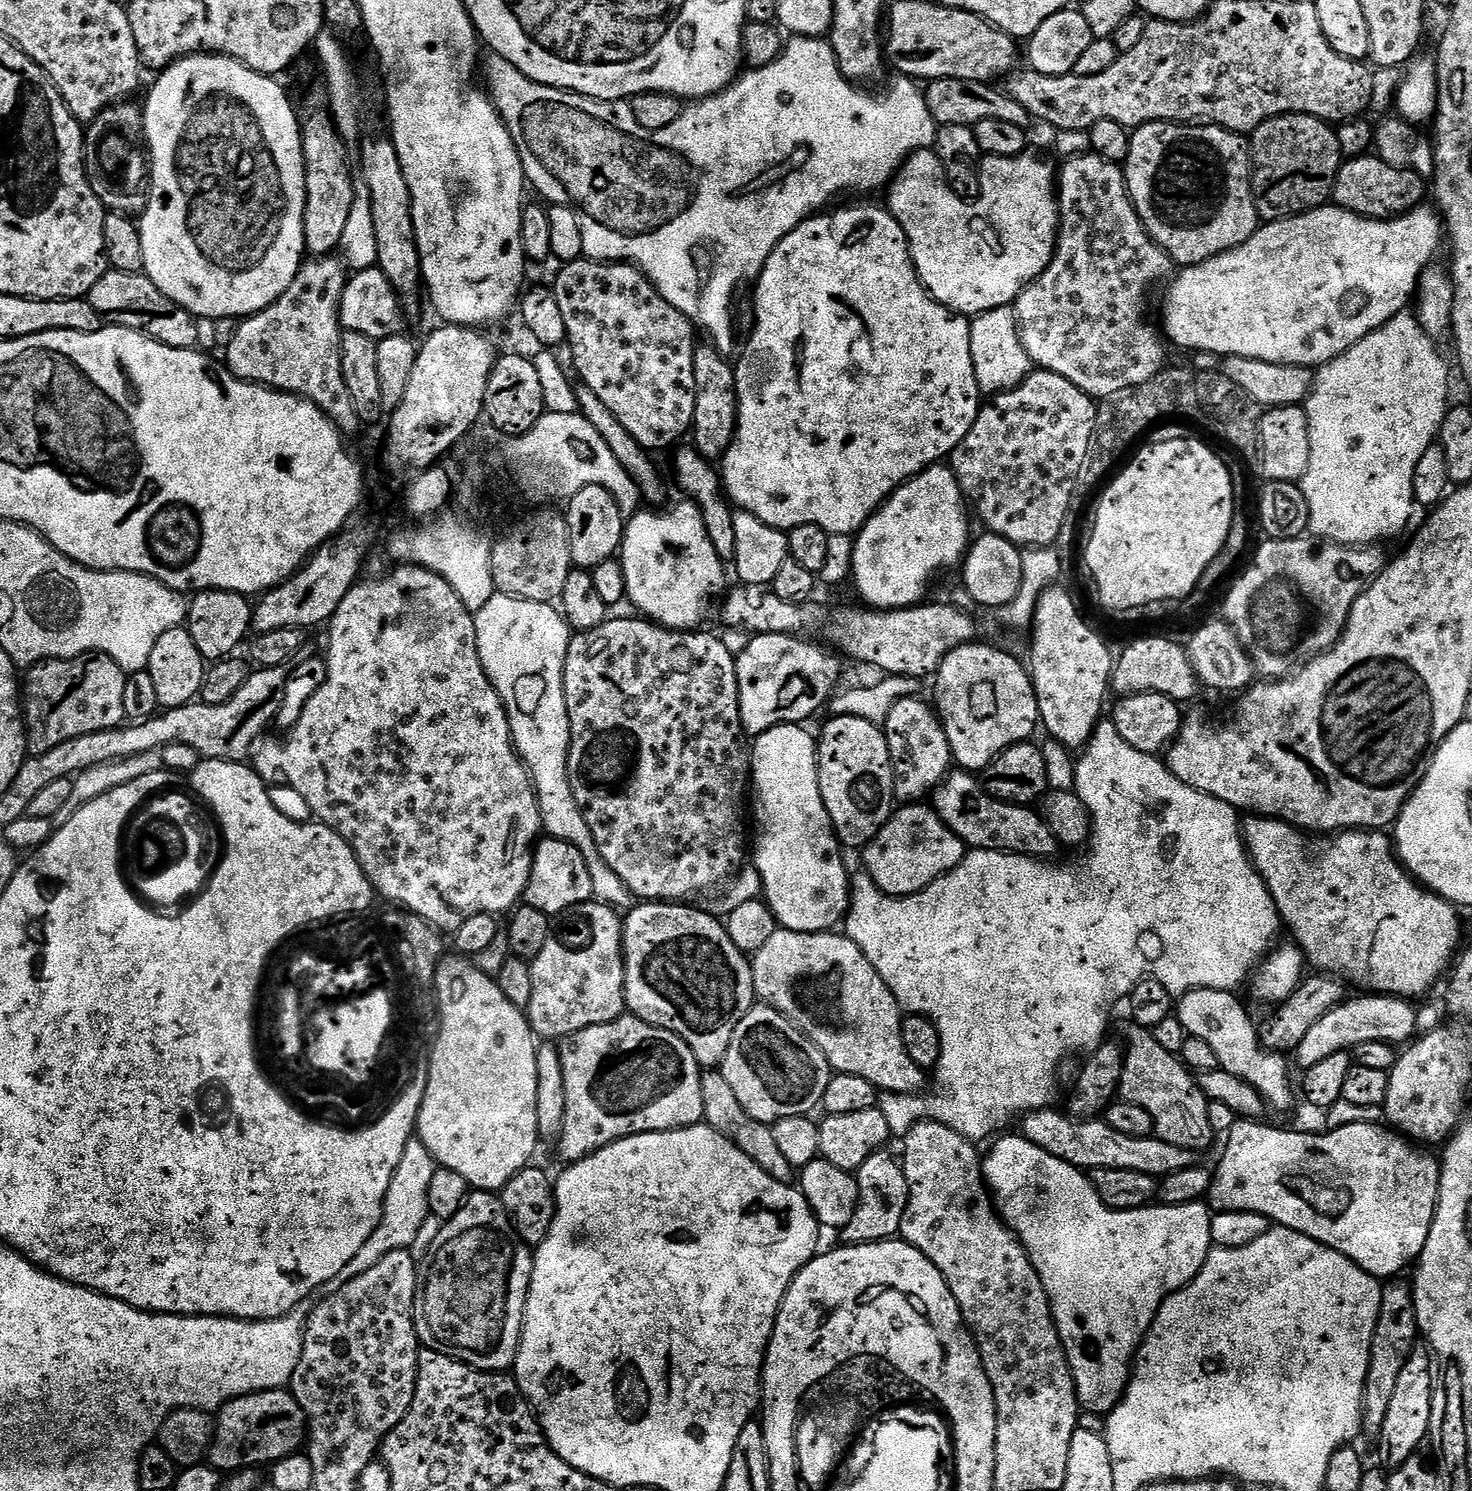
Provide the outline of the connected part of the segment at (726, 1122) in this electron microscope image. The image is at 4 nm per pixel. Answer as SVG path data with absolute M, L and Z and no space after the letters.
M708 1070L703 1073L702 1106L704 1107L703 1123L718 1130L718 1134L733 1140L738 1146L738 1150L742 1150L742 1154L746 1154L751 1160L758 1162L758 1166L762 1166L762 1170L766 1170L766 1174L770 1174L770 1178L783 1184L792 1184L797 1179L797 1169L792 1168L789 1160L781 1153L772 1133L772 1125L758 1122L754 1118L750 1118L750 1114L746 1114L746 1110L742 1110L742 1102L738 1102L734 1090L730 1090L730 1082L726 1082L723 1071Z

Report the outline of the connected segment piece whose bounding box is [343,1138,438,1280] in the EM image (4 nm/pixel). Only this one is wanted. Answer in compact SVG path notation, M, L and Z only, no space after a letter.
M413 1138L406 1142L406 1150L402 1150L402 1162L398 1162L398 1170L394 1170L394 1178L390 1182L390 1190L386 1194L384 1203L384 1217L380 1225L370 1234L366 1246L350 1258L346 1266L343 1279L349 1280L374 1266L386 1254L394 1250L408 1250L418 1236L423 1222L430 1215L428 1210L428 1195L430 1194L430 1182L437 1170L436 1159L426 1150L426 1146L419 1138Z

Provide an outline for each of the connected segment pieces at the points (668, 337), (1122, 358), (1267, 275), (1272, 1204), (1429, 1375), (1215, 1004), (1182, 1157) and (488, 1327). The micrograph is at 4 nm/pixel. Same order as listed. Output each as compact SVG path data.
M581 258L569 260L561 268L564 269L557 274L551 290L558 298L558 307L566 322L566 344L572 347L572 364L580 375L579 383L594 390L599 401L643 448L671 449L679 445L683 441L680 439L689 435L696 401L694 354L698 332L692 321L686 314L674 310L634 264Z
M1095 154L1077 155L1071 159L1065 159L1061 164L1056 181L1056 204L1060 208L1060 232L1056 235L1056 251L1052 253L1050 266L1046 266L1044 273L1034 283L1026 285L1020 292L1020 297L1016 299L1014 305L1016 329L1020 331L1020 341L1033 365L1039 366L1045 372L1062 374L1062 378L1074 382L1074 386L1078 386L1078 390L1103 402L1111 397L1119 396L1126 390L1142 386L1142 382L1150 382L1150 378L1157 376L1166 367L1166 360L1164 360L1165 337L1158 331L1157 325L1155 328L1154 325L1148 324L1148 316L1144 311L1148 308L1148 295L1151 294L1152 287L1159 280L1167 281L1173 275L1174 265L1171 258L1152 241L1150 234L1144 228L1144 223L1140 221L1140 215L1136 213L1136 207L1133 206L1132 200L1128 196L1128 187L1124 181L1124 169L1121 165L1112 164L1106 158Z
M1321 206L1312 208L1308 212L1302 212L1298 216L1287 216L1285 220L1261 223L1257 227L1256 233L1246 242L1239 244L1237 248L1231 248L1229 252L1218 254L1201 264L1181 267L1175 273L1174 279L1167 285L1169 288L1164 292L1163 335L1171 343L1173 340L1180 348L1209 352L1212 356L1220 356L1219 358L1237 356L1238 358L1254 358L1258 362L1274 362L1282 366L1315 369L1317 366L1323 366L1334 358L1338 358L1346 350L1354 347L1362 338L1366 338L1371 332L1378 330L1386 322L1390 322L1390 318L1394 318L1409 307L1410 301L1416 295L1420 276L1435 261L1432 259L1435 258L1436 251L1440 248L1440 239L1443 241L1445 236L1446 229L1441 217L1438 215L1437 209L1432 206L1414 208L1399 218L1387 220L1374 220L1366 216L1359 216L1353 212L1347 212L1345 208Z
M1240 1118L1226 1133L1228 1149L1220 1165L1214 1168L1212 1183L1206 1189L1206 1200L1213 1213L1250 1210L1262 1214L1273 1225L1306 1234L1306 1238L1338 1250L1338 1254L1377 1278L1399 1277L1396 1275L1407 1264L1412 1266L1419 1261L1426 1238L1430 1238L1436 1203L1440 1201L1441 1161L1437 1157L1435 1160L1427 1156L1423 1147L1379 1123L1346 1125L1325 1131L1325 1136L1271 1128L1264 1123Z
M1417 1346L1412 1349L1406 1366L1402 1366L1402 1374L1398 1377L1390 1406L1386 1409L1386 1422L1382 1422L1382 1430L1375 1441L1375 1444L1377 1443L1376 1452L1380 1455L1381 1460L1379 1463L1385 1469L1395 1470L1402 1467L1407 1460L1411 1460L1417 1455L1416 1447L1429 1439L1428 1427L1430 1426L1434 1383L1432 1364L1433 1357L1430 1355L1429 1349Z
M1195 988L1175 1001L1174 1014L1190 1036L1202 1038L1202 1042L1207 1042L1214 1049L1221 1068L1254 1086L1271 1111L1273 1108L1276 1112L1288 1112L1295 1106L1296 1096L1292 1093L1292 1080L1288 1077L1288 1064L1284 1061L1287 1059L1268 1051L1260 1043L1257 1021L1248 1017L1243 1002L1236 995L1235 991Z
M1049 1106L1027 1113L1023 1117L1022 1134L1034 1142L1034 1146L1046 1150L1046 1154L1054 1154L1054 1158L1062 1158L1062 1162L1070 1162L1070 1166L1081 1170L1134 1170L1157 1178L1193 1167L1194 1153L1182 1146L1170 1146L1170 1142L1157 1140L1155 1135L1130 1138L1127 1134L1118 1134L1118 1130L1105 1124L1103 1119L1073 1118L1054 1109Z
M469 1191L462 1210L458 1210L454 1218L443 1221L434 1244L419 1265L416 1301L412 1307L416 1339L428 1352L460 1360L482 1372L507 1373L515 1365L520 1349L533 1259L533 1249L517 1236L499 1195L494 1192Z

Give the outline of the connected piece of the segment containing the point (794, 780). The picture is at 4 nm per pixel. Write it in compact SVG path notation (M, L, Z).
M779 724L777 728L766 730L761 736L755 737L754 743L751 745L750 792L753 797L756 795L756 841L753 844L751 841L750 844L750 860L756 873L760 876L762 900L768 905L779 927L795 932L827 932L835 929L847 917L850 899L850 868L844 865L843 854L845 855L845 853L842 851L840 841L836 838L836 832L832 829L832 820L826 814L826 806L822 802L822 790L820 789L818 765L816 764L818 744L814 736L811 736L806 729L807 727L799 724Z

